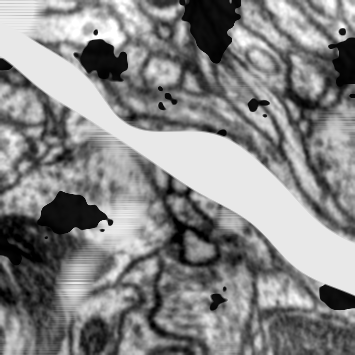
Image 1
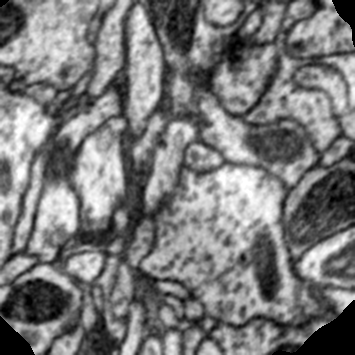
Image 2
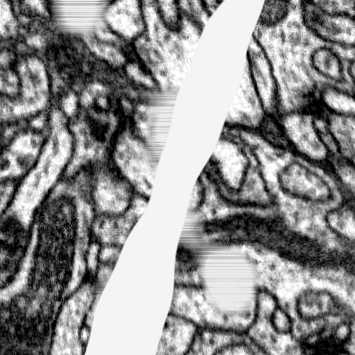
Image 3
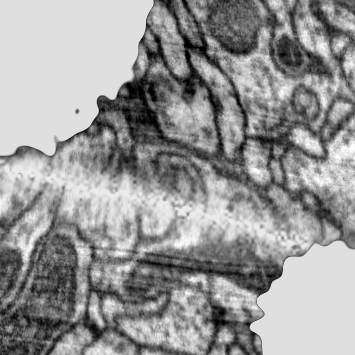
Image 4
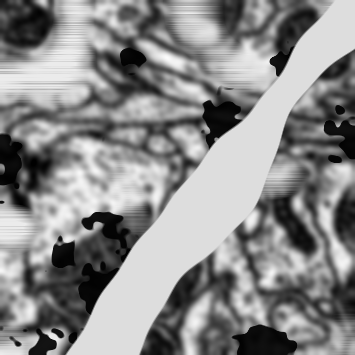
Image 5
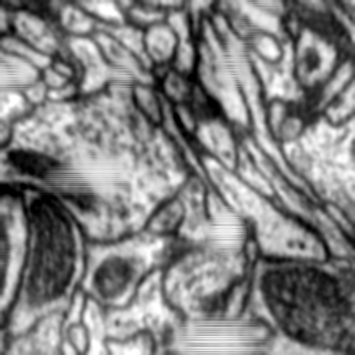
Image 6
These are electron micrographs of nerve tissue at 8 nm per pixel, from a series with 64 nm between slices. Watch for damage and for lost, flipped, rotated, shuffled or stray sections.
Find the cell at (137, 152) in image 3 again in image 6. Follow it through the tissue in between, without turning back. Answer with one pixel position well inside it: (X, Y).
(165, 221)

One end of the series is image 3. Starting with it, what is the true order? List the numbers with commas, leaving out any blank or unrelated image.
3, 4, 2, 6, 1, 5

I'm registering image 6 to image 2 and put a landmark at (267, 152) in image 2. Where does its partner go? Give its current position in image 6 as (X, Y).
(123, 261)

